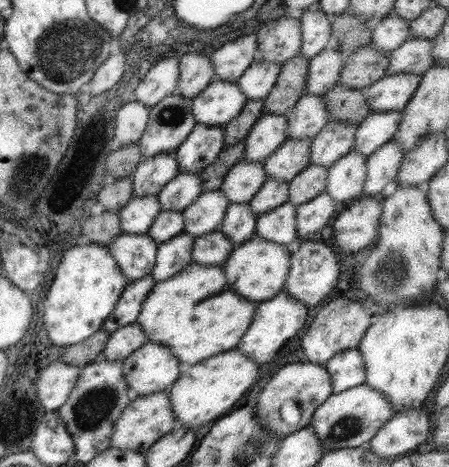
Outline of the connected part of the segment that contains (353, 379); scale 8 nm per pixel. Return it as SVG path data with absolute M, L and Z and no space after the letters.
M356 348L333 355L323 366L331 378L332 394L343 392L365 382L363 358Z

